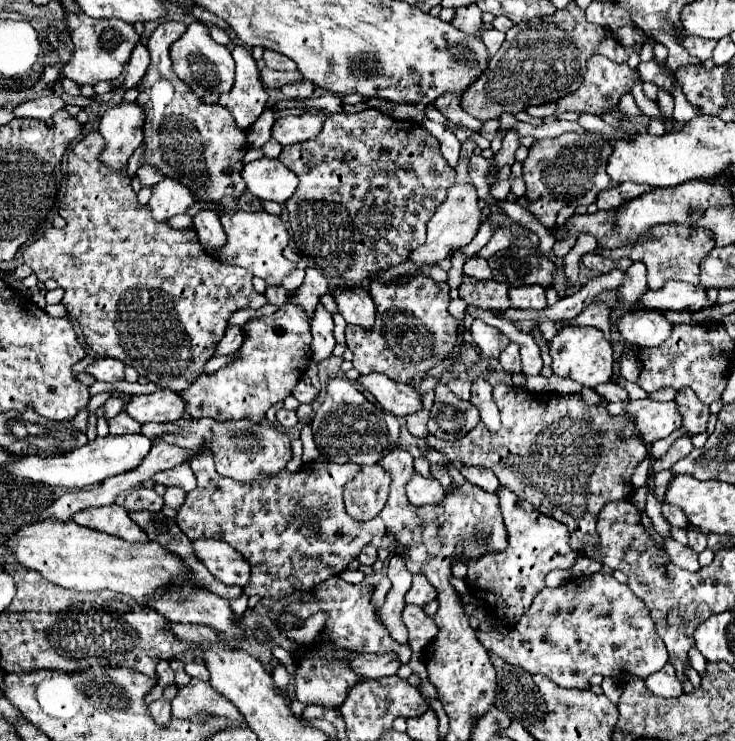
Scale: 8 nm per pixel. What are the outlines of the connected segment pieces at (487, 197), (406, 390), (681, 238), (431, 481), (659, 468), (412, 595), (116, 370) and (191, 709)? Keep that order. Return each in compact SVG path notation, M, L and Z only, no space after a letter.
M474 154L469 161L468 170L478 197L483 199L486 204L493 203L494 200L489 193L490 186L486 183L486 177L490 171L490 160L482 155Z
M383 374L359 376L357 384L369 390L375 396L375 400L381 404L381 408L387 410L389 414L409 416L423 410L421 394L413 386L393 382L391 378L385 378Z
M695 210L695 214L691 214L691 218L687 218L687 222L683 224L659 224L651 228L651 236L647 240L639 240L639 242L629 242L623 248L615 248L615 250L607 250L603 246L597 246L595 252L605 256L605 258L631 258L633 262L643 262L647 266L647 282L649 282L649 290L659 290L667 280L681 280L681 282L689 282L689 284L697 284L699 282L699 264L701 260L715 248L715 242L711 238L709 230L691 230L691 226L703 216L703 210Z
M415 472L407 484L407 498L413 506L439 504L443 500L443 494L445 488L433 476L421 476Z
M687 436L677 438L677 440L673 442L673 446L667 450L667 454L661 456L661 458L653 464L653 470L651 470L651 472L657 474L657 472L663 472L663 470L671 470L671 466L673 466L677 460L681 460L683 456L687 456L691 450L693 450L693 444L691 444L691 440L689 440Z
M415 574L411 590L405 594L405 602L425 608L435 598L437 598L437 590L427 582L427 578L423 578L423 574Z
M97 358L87 368L87 374L91 374L99 382L119 382L123 380L123 362L115 358Z
M191 678L191 682L183 688L179 688L179 694L175 696L171 704L171 714L175 718L199 722L207 716L225 716L231 720L243 720L239 710L227 698L223 698L217 690L211 690L209 682Z

